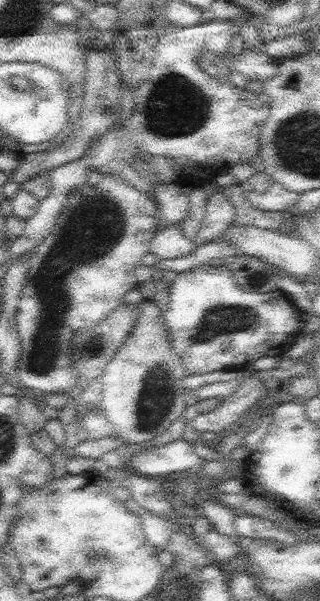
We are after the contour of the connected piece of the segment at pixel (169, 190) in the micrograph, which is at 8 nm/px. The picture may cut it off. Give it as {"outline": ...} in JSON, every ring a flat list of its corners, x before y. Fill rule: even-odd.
{"outline":[[162,185,154,201,158,203,158,225,154,227,154,233,158,233,164,227,174,227,188,215,188,197,186,189,180,189,178,185]]}

